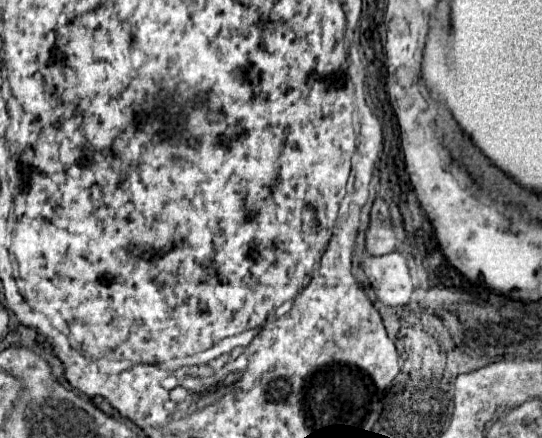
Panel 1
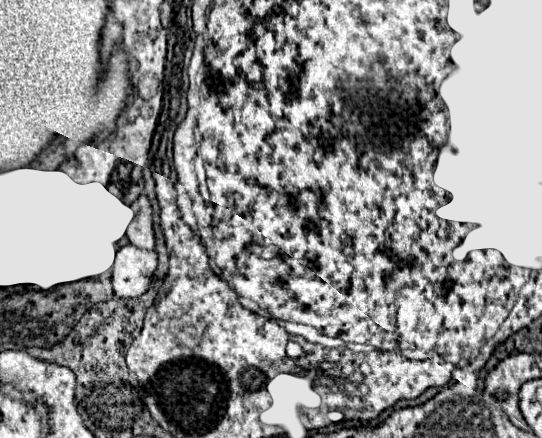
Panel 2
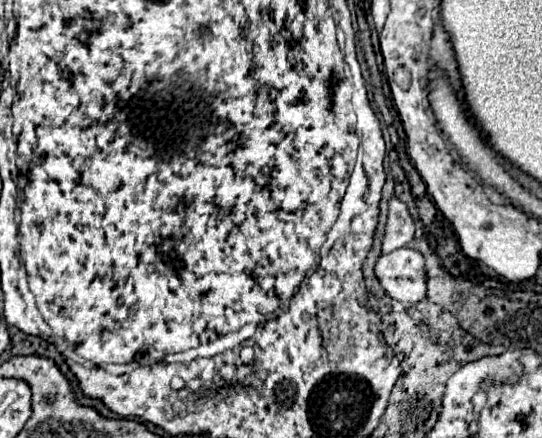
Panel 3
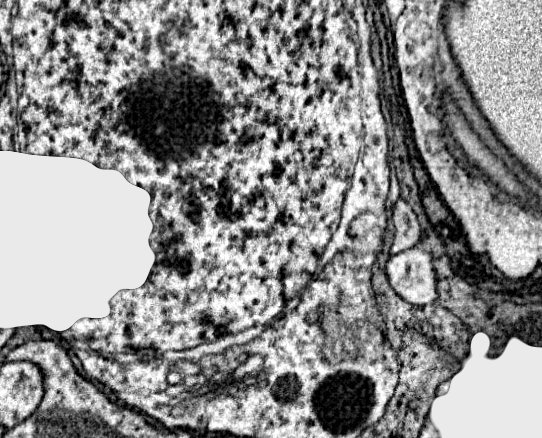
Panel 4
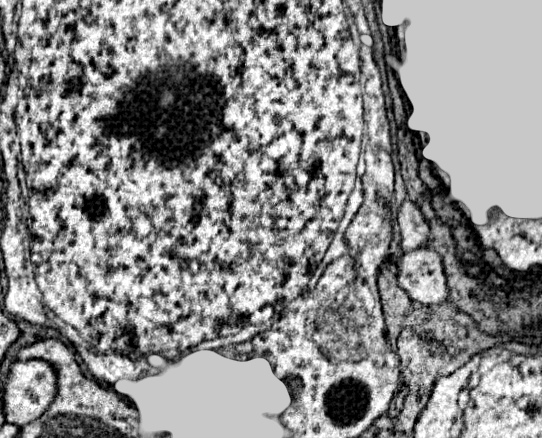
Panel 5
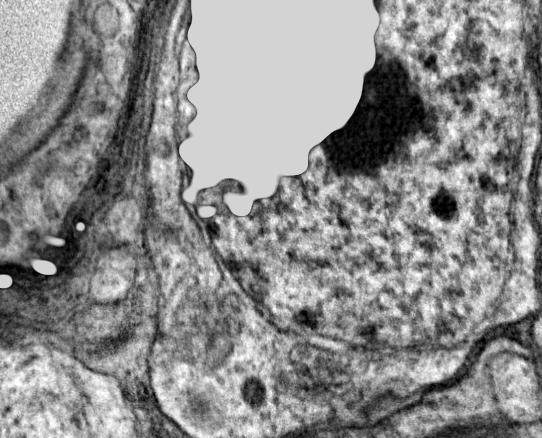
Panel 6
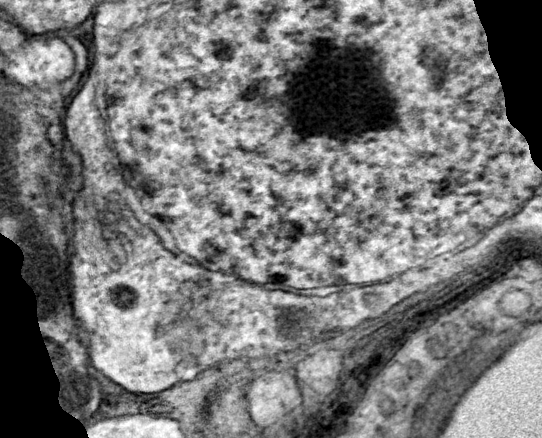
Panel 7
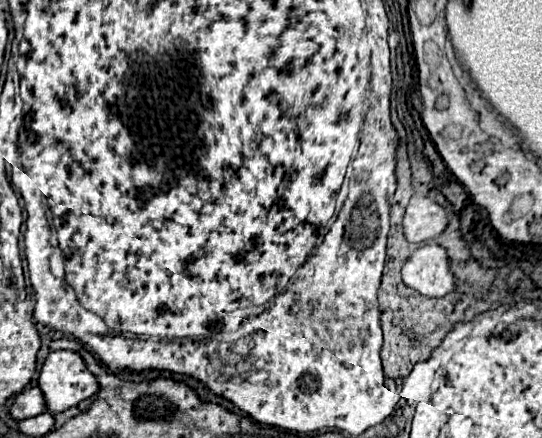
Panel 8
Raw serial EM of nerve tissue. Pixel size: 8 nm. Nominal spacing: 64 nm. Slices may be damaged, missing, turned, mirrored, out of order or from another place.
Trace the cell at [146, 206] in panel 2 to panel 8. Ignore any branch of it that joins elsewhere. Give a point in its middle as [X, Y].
[424, 222]

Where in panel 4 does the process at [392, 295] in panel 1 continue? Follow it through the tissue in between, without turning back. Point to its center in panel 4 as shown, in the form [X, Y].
[413, 273]

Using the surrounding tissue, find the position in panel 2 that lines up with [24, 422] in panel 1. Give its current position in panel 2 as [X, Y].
[501, 420]

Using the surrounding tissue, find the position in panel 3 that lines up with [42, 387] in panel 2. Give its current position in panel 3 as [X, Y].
[485, 389]

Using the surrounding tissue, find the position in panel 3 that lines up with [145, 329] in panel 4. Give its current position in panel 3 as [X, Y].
[146, 330]

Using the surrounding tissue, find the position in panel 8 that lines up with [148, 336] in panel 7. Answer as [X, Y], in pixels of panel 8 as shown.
[349, 376]

